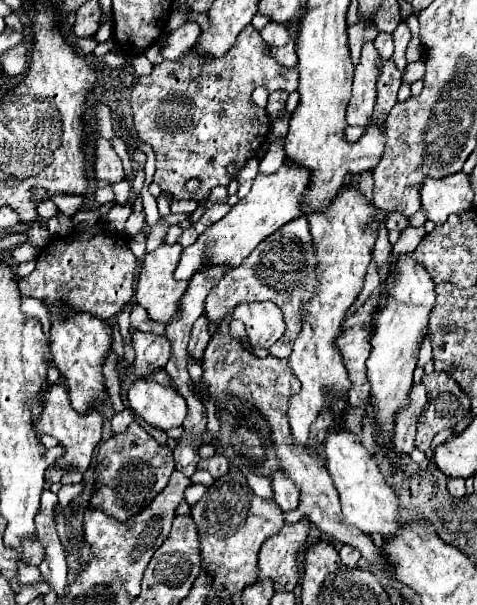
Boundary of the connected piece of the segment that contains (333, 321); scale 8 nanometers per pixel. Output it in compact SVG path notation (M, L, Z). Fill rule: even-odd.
M353 185L343 187L337 193L335 201L323 213L313 213L309 217L311 243L317 253L315 273L319 279L319 287L315 289L313 297L303 303L301 331L299 337L293 341L293 353L289 355L289 369L301 381L301 391L291 395L289 401L289 421L295 441L307 443L323 459L325 453L321 441L325 439L325 433L319 433L315 439L309 439L309 427L321 413L325 401L321 393L323 387L327 387L331 393L341 393L341 395L349 391L347 371L341 353L335 345L335 339L343 333L345 313L355 303L355 299L363 289L365 271L371 261L371 249L377 239L377 225L383 223L385 223L385 213L369 205L361 195L361 191ZM373 215L377 215L379 221L373 221Z

